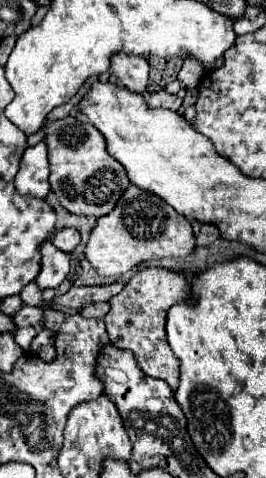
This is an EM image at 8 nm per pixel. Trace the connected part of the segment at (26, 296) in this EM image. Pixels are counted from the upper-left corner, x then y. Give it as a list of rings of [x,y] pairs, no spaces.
[[[34,280],[28,282],[28,284],[22,288],[20,298],[22,298],[22,302],[26,302],[26,304],[30,304],[30,306],[42,306],[42,304],[54,306],[54,302],[42,302],[42,298],[40,298],[40,288],[38,288],[38,284],[36,284]]]

